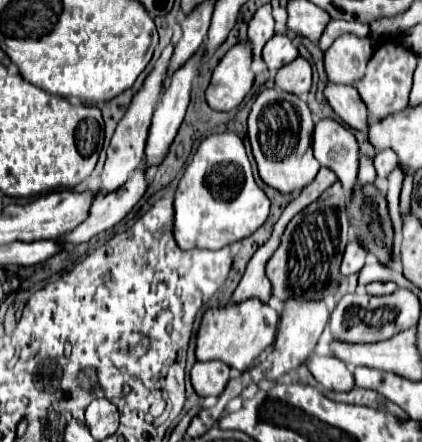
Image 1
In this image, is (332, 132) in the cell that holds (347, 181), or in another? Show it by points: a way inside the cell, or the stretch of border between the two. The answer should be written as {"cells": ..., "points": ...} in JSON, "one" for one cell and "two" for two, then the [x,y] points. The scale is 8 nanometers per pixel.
{"cells":"one","points":[[340,157]]}

